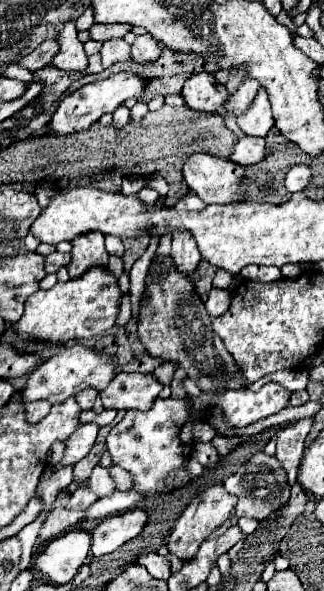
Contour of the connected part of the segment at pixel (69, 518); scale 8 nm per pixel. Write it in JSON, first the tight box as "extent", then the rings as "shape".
{"extent":[38,498,84,546],"shape":[[[60,498],[58,504],[54,506],[52,514],[48,516],[48,520],[42,524],[40,534],[38,534],[38,544],[42,546],[44,542],[48,542],[50,538],[56,538],[60,534],[64,534],[66,530],[70,530],[76,522],[80,522],[84,518],[82,510],[68,510],[66,508],[66,498]]]}

